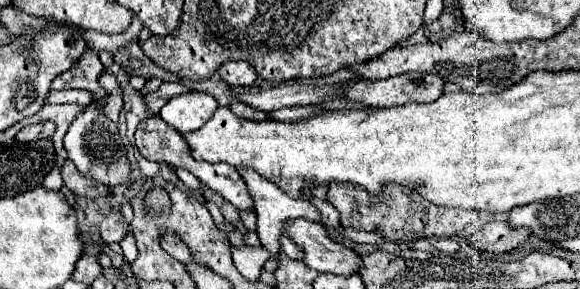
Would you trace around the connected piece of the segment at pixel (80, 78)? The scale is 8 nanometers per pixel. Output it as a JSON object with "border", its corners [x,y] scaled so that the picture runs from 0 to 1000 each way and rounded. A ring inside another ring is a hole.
{"border":[[[150,159],[150,173],[143,180],[143,201],[136,201],[136,215],[129,215],[129,228],[122,242],[116,242],[112,256],[95,270],[91,311],[102,311],[102,304],[147,304],[147,311],[167,318],[171,339],[181,339],[181,318],[167,284],[174,249],[178,249],[178,221],[171,208],[171,187],[157,159]]]}

